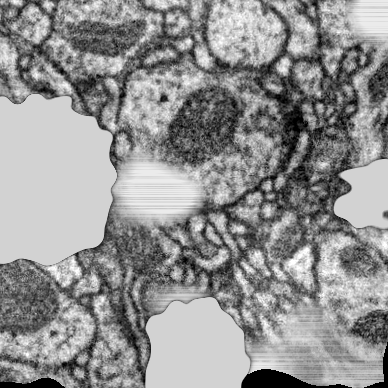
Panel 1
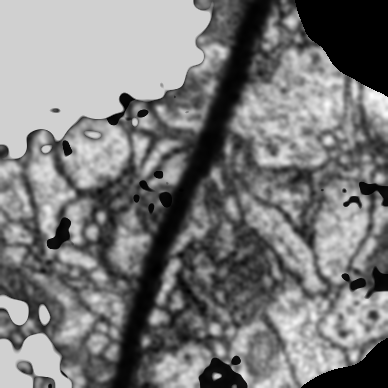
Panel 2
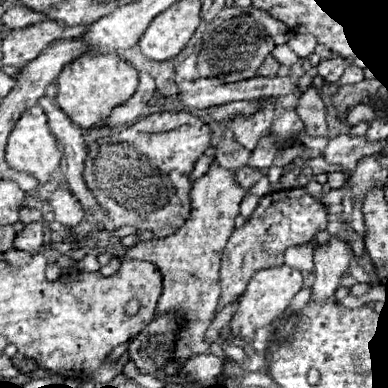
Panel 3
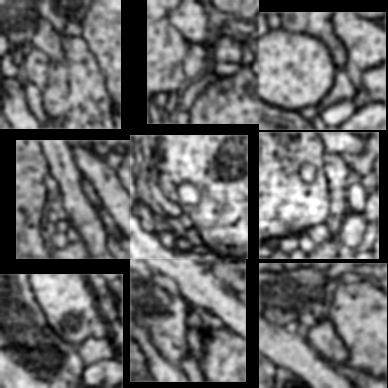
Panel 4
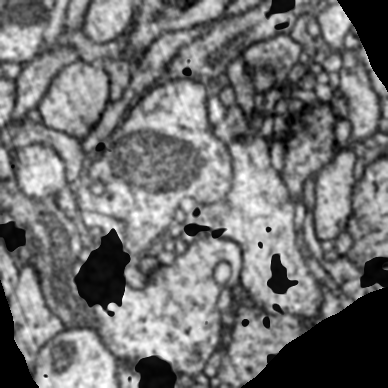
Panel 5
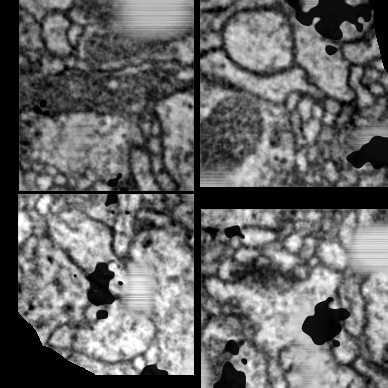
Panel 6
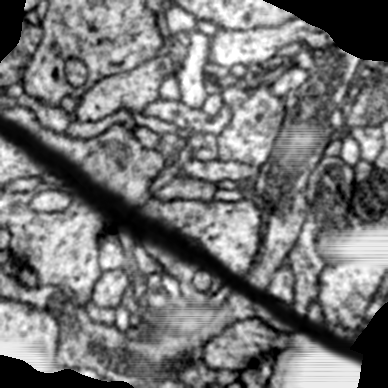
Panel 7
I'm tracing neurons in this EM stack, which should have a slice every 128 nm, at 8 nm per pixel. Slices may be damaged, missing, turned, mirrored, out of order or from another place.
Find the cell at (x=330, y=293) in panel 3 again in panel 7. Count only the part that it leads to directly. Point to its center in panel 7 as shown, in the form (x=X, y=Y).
(x=260, y=45)

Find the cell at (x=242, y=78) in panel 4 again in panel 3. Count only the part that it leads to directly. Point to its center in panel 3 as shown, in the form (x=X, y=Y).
(x=140, y=177)

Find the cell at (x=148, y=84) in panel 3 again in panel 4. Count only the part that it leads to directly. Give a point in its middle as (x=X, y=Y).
(x=227, y=51)

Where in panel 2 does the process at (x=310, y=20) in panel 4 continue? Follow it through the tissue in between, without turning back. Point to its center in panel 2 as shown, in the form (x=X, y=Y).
(x=50, y=191)

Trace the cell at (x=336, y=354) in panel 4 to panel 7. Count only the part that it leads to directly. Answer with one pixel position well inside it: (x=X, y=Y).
(x=109, y=289)

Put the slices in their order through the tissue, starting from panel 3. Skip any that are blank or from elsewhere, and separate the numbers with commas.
3, 5, 7, 6, 2, 1, 4

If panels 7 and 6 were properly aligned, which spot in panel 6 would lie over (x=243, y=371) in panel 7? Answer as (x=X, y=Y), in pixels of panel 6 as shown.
(x=344, y=60)

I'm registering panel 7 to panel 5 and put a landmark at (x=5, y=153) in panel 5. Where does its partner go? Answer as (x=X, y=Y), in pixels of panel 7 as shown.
(x=242, y=373)

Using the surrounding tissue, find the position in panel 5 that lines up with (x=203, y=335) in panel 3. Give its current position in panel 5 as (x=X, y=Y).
(x=299, y=260)

